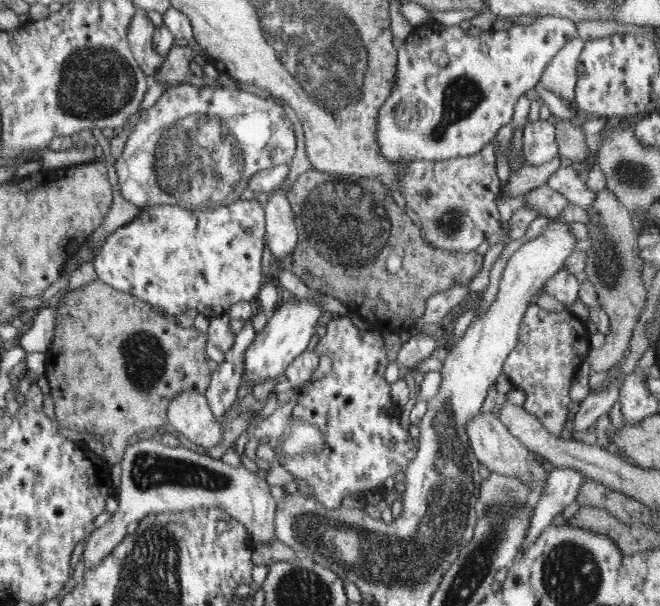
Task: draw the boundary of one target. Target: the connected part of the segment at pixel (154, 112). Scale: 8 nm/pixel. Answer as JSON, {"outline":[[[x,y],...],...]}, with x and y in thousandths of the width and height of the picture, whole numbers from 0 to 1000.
{"outline":[[[289,139],[267,140],[250,147],[239,168],[226,182],[217,182],[203,208],[200,218],[194,224],[183,256],[174,264],[176,284],[179,287],[179,307],[182,307],[182,320],[188,323],[188,330],[194,330],[197,337],[203,337],[212,343],[226,342],[232,337],[259,337],[280,343],[312,343],[326,345],[339,338],[347,338],[362,330],[367,317],[377,309],[377,302],[383,297],[385,287],[402,282],[409,276],[421,272],[438,272],[448,251],[448,224],[442,200],[432,191],[427,175],[411,163],[411,160],[397,162],[376,152],[362,149],[359,144],[332,144],[309,139],[305,144]]]}

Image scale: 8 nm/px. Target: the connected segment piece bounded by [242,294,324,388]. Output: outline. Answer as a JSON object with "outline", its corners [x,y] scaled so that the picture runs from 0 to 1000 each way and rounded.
{"outline":[[[432,485],[424,507],[415,512],[415,518],[405,528],[398,545],[386,550],[385,564],[370,581],[373,594],[370,594],[367,634],[385,640],[388,632],[420,624],[430,616],[439,597],[464,578],[467,564],[473,561],[480,545],[479,535],[488,525],[488,515],[491,508],[482,495],[455,493]]]}

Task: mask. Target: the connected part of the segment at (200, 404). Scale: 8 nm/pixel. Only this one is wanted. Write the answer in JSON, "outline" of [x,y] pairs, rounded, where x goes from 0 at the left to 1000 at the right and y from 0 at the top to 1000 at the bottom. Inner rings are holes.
{"outline":[[[276,645],[256,667],[258,701],[294,733],[321,743],[336,728],[338,708],[309,650]]]}

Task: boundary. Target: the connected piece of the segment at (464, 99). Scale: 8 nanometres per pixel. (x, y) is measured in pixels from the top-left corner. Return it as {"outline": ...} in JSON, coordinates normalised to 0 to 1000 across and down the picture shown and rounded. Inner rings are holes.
{"outline":[[[835,25],[818,26],[812,36],[797,40],[797,43],[779,41],[771,50],[750,53],[730,53],[724,59],[711,59],[694,41],[674,43],[659,33],[652,33],[645,40],[636,40],[626,46],[612,73],[603,81],[603,130],[597,140],[595,157],[585,165],[583,177],[577,180],[577,201],[573,215],[573,233],[577,238],[577,251],[591,267],[621,269],[629,264],[670,264],[689,262],[692,257],[709,257],[727,251],[733,243],[747,234],[753,218],[767,205],[774,203],[779,175],[785,163],[800,149],[806,149],[820,132],[826,117],[826,109],[835,96],[855,78],[858,69],[877,61],[873,38],[858,30]]]}

